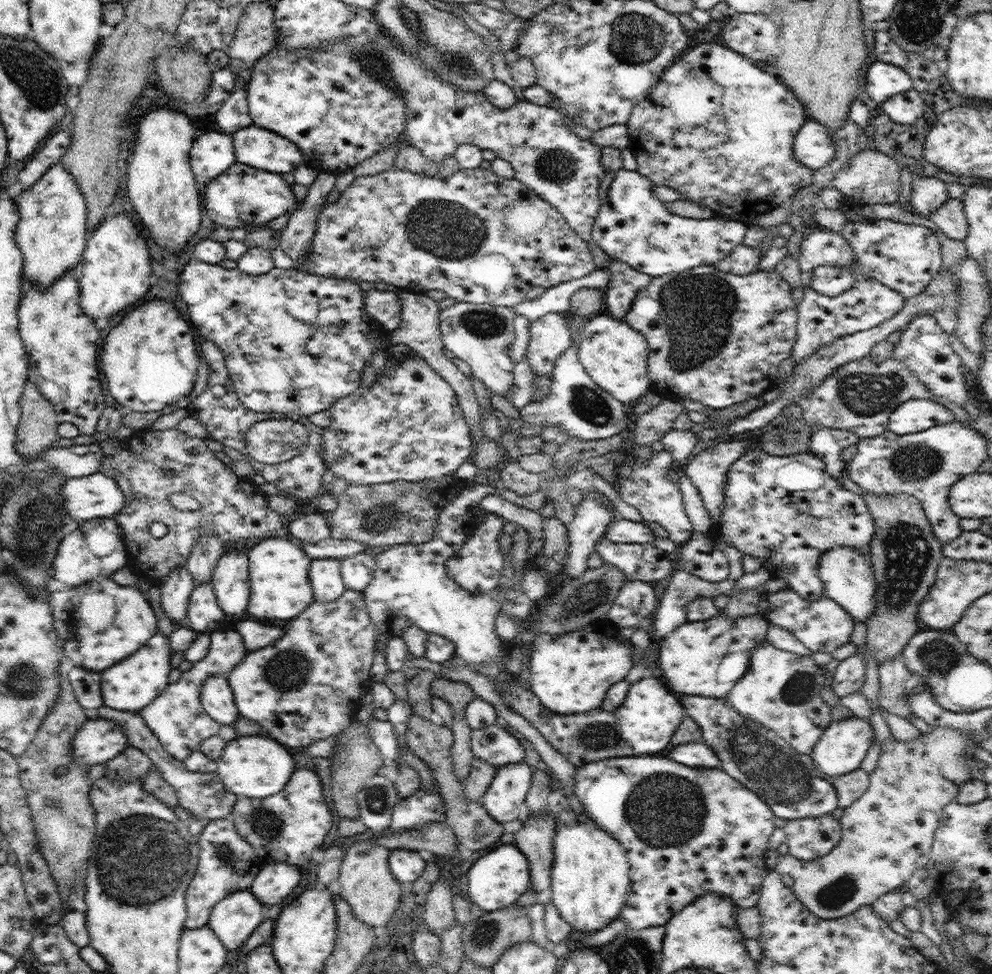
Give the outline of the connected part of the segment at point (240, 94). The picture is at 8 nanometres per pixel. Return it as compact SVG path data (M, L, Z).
M238 75L232 95L222 104L214 115L220 131L232 135L241 128L248 128L253 124L247 103L247 83Z

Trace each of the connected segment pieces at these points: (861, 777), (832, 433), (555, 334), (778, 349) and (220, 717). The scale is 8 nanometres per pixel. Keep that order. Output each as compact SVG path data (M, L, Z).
M860 767L852 773L833 777L831 783L836 790L838 807L847 810L866 793L870 778L869 773Z
M826 427L812 428L810 452L824 462L827 473L840 480L840 474L846 471L847 463L841 459L842 450L856 445L860 439L852 432Z
M551 313L531 324L530 343L524 355L537 381L531 403L543 401L547 397L556 360L572 346L574 335L566 318L566 314Z
M702 265L690 268L682 272L672 272L662 276L653 277L652 282L644 289L638 291L634 296L632 307L623 319L634 330L640 332L648 342L648 381L653 390L665 392L668 396L678 396L701 402L710 409L721 409L750 398L761 397L766 390L770 390L778 384L778 366L786 358L793 354L793 347L797 338L797 304L792 298L792 287L780 274L774 270L758 270L752 274L740 275L727 273L715 265Z
M215 674L207 678L201 686L200 698L208 716L221 725L234 724L240 715L227 677Z

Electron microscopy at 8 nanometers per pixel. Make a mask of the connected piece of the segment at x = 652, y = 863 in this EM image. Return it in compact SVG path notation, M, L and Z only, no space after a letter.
M624 756L616 758L606 758L589 762L582 768L576 769L574 775L574 794L584 806L585 814L594 819L602 830L610 834L612 838L622 846L625 856L629 858L631 864L631 885L629 886L627 897L625 898L618 920L626 923L626 930L640 930L648 927L664 926L672 917L682 909L686 909L688 904L692 904L695 898L704 896L709 892L718 892L732 899L733 904L739 909L750 909L756 906L761 895L762 883L765 881L769 868L766 864L768 841L775 829L773 810L758 796L758 794L744 788L740 782L732 779L721 767L710 769L692 768L670 760L670 758L658 758L658 756Z

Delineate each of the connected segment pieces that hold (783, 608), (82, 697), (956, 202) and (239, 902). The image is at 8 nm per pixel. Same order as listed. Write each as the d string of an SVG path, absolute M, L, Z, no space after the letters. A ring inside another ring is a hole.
M790 588L775 593L761 591L759 614L768 622L791 632L811 652L834 652L839 646L850 643L855 620L835 600L825 594L815 601L804 600Z
M75 666L70 670L70 684L86 716L90 719L96 717L96 710L104 704L100 694L100 674Z
M950 197L940 208L937 208L926 218L934 221L940 231L954 240L963 241L968 236L968 219L960 199Z
M250 889L240 890L240 892L229 894L218 905L214 906L212 913L210 913L207 926L216 933L216 936L224 943L226 950L233 956L245 944L248 938L250 938L254 929L262 924L266 917L264 914L266 908L256 898L256 895L251 893Z

